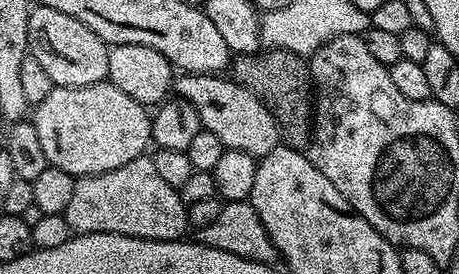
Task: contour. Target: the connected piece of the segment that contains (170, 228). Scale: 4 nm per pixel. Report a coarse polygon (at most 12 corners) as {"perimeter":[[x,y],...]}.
{"perimeter":[[148,154],[80,176],[79,235],[181,239],[189,213]]}

